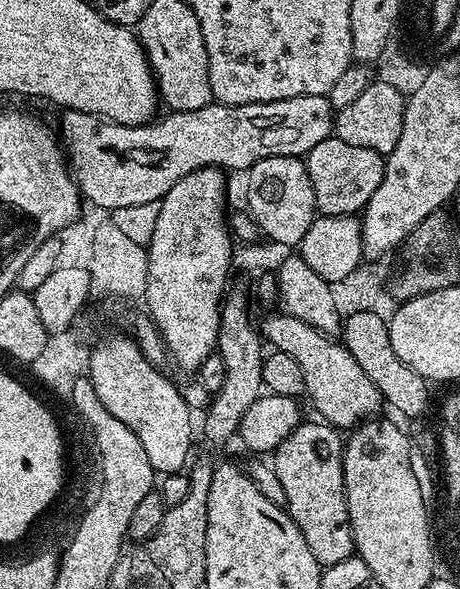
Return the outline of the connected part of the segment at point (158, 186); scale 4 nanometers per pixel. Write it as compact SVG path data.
M327 95L286 97L282 101L251 103L250 105L226 105L225 103L213 101L205 105L202 109L168 111L167 114L165 114L165 119L156 117L142 125L122 125L121 123L104 119L100 115L91 115L90 113L82 113L81 111L64 111L61 116L60 127L58 126L58 135L62 140L62 146L67 158L70 160L72 174L76 176L76 184L80 186L80 194L91 206L104 207L109 213L124 211L127 207L144 207L147 203L152 203L151 205L159 204L164 195L170 193L170 189L174 189L174 185L178 185L178 181L182 181L182 177L186 177L186 173L194 173L199 167L219 167L221 169L227 169L229 172L232 170L244 173L247 172L248 168L253 167L255 163L262 161L266 157L307 156L308 151L314 149L314 145L318 145L318 141L329 138L334 131L334 112Z

